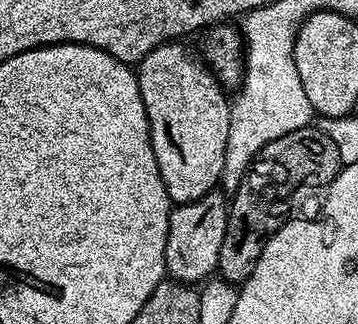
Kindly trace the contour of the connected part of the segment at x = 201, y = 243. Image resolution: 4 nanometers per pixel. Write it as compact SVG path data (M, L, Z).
M215 189L193 202L173 205L164 253L164 269L171 281L200 284L217 273L228 223L229 199L223 196L219 189Z

